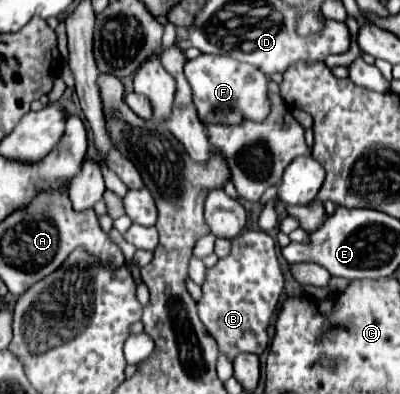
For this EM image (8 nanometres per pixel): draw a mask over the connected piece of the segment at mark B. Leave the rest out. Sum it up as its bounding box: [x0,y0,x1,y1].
[198,231,284,359]

